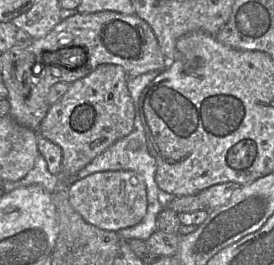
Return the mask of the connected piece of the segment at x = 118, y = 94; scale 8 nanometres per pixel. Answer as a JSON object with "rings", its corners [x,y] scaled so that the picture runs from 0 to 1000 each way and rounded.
{"rings":[[[365,245],[255,317],[237,355],[179,400],[142,509],[226,566],[223,675],[252,679],[423,532],[489,487],[493,400],[464,328],[467,287],[434,245]]]}

